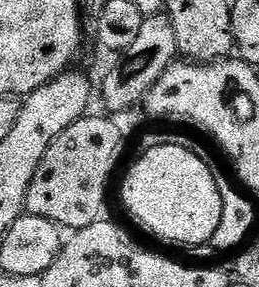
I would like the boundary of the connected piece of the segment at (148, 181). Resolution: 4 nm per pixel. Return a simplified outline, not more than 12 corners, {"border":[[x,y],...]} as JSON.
{"border":[[148,146],[123,206],[175,246],[221,224],[213,172],[189,148]]}

